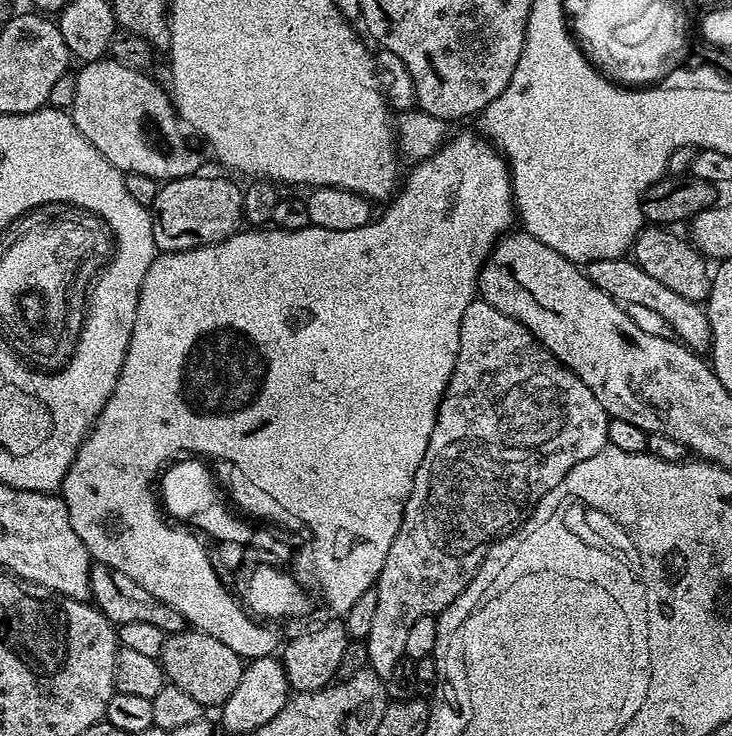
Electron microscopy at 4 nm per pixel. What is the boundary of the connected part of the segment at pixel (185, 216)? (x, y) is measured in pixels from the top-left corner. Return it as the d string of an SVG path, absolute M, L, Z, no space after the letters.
M204 175L165 180L157 187L150 211L154 242L161 253L181 252L207 244L217 244L241 231L245 223L241 185L236 185L224 176Z

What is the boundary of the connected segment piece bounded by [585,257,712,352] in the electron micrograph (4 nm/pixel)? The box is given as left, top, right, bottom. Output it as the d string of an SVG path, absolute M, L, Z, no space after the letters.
M620 257L596 260L585 267L585 272L600 290L610 294L617 303L643 306L646 310L653 310L654 314L661 315L665 325L685 347L696 352L707 351L711 347L712 331L707 311L697 301L682 298L674 290L667 289L662 282L655 281L633 259Z

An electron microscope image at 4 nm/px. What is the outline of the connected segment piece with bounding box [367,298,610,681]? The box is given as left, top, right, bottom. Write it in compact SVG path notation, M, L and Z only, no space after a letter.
M477 298L470 302L470 306L466 306L466 314L462 314L456 365L440 403L440 409L434 422L434 430L430 434L430 442L426 446L426 454L422 454L422 462L414 474L410 498L404 507L404 517L394 534L394 542L390 542L390 554L386 554L386 562L376 580L375 590L378 594L378 606L367 639L369 648L367 667L371 668L374 674L378 674L378 678L382 678L384 681L391 678L394 666L405 657L406 637L410 634L410 626L414 626L414 622L418 622L418 618L436 616L445 612L454 602L454 598L458 598L458 594L462 594L462 590L466 590L466 586L470 586L470 582L484 564L489 548L515 532L531 516L533 508L540 499L546 494L550 494L550 490L554 490L554 486L558 486L558 482L562 482L562 478L566 478L566 474L570 474L570 470L574 470L574 466L578 466L578 462L586 462L586 458L594 458L594 454L598 454L598 450L606 447L609 419L609 414L602 406L602 402L598 402L598 398L594 398L594 394L590 394L590 386L586 386L586 382L582 382L582 378L574 375L565 364L558 363L532 337L526 326L522 326L514 318L502 314L502 310L494 310L494 306L490 306L485 300Z

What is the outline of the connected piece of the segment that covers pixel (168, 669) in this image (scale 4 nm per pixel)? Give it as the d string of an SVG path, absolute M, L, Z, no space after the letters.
M195 630L165 635L159 661L161 668L164 669L167 683L178 686L178 690L190 694L190 698L195 698L208 710L224 705L226 698L234 694L234 689L238 686L238 678L242 678L245 665L242 657L234 654L230 646L218 642L218 638L210 634Z

